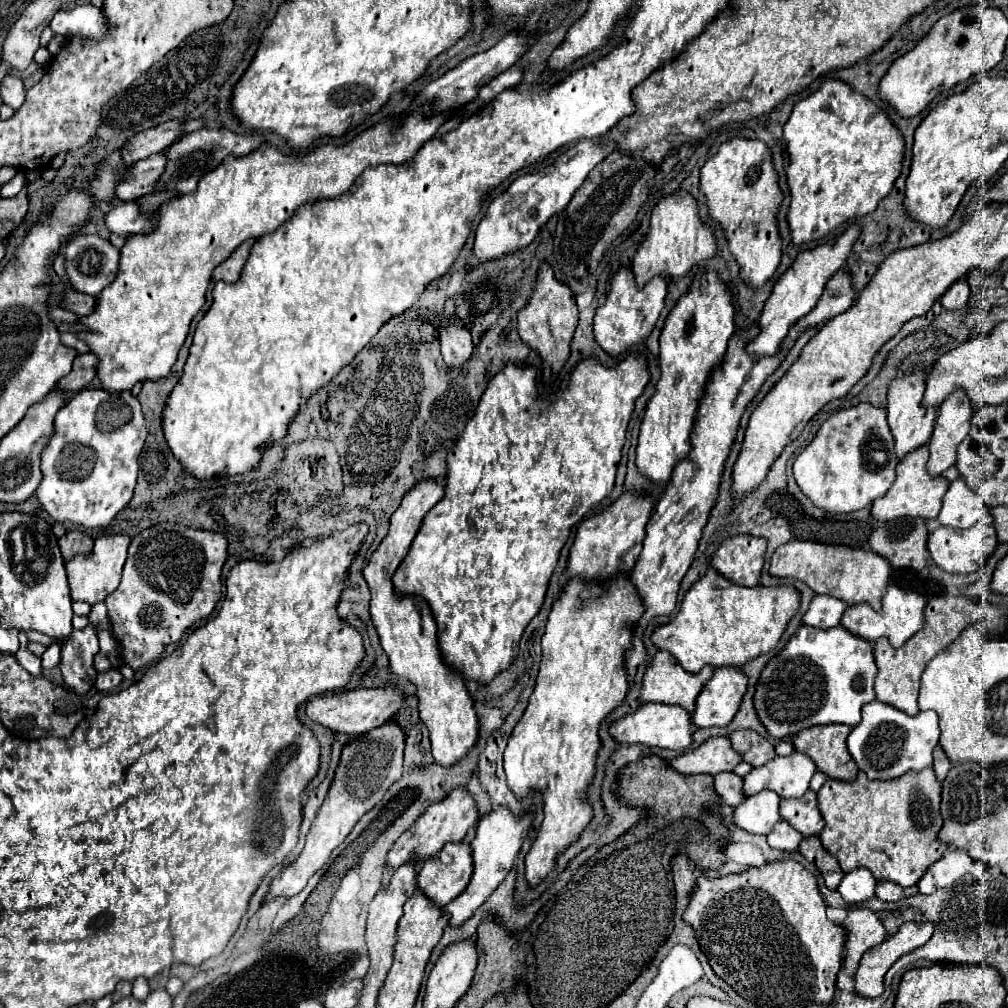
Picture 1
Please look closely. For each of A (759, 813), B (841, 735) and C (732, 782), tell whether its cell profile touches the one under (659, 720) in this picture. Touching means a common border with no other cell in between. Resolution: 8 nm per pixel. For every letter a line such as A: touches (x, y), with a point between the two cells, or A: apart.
A: apart
B: apart
C: apart

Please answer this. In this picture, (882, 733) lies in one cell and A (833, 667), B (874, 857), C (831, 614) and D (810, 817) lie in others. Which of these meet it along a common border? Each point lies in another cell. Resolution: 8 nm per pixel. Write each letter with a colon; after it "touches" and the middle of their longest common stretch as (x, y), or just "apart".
A: touches (860, 711)
B: touches (893, 779)
C: apart
D: apart

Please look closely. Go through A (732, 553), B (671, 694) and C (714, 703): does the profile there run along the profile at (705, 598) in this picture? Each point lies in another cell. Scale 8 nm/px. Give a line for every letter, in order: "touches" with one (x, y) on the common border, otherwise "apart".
A: touches (732, 581)
B: touches (682, 665)
C: touches (728, 665)

